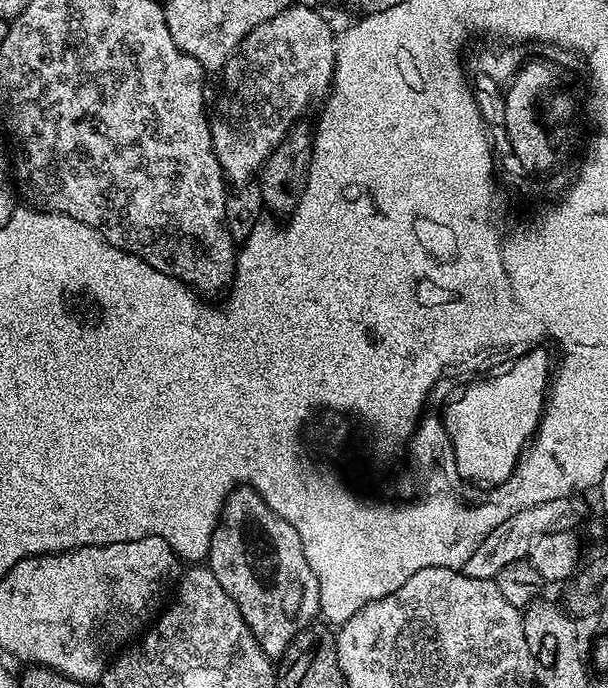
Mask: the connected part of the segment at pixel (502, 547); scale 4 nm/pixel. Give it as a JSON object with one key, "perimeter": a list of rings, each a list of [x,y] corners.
{"perimeter":[[[571,496],[566,499],[554,499],[551,502],[544,502],[539,506],[522,510],[521,513],[514,514],[501,525],[490,530],[486,538],[482,538],[482,546],[474,550],[473,556],[464,563],[463,571],[470,578],[482,578],[483,580],[495,580],[502,570],[502,566],[510,566],[510,562],[518,562],[525,559],[528,552],[546,534],[562,533],[573,531],[576,524],[584,514],[583,500],[578,496]]]}

